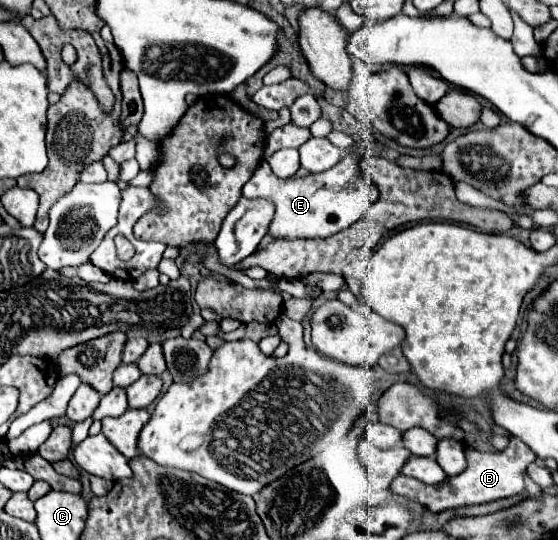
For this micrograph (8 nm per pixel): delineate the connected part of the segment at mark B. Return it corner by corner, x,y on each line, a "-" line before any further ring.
510,438
510,446
502,450
502,454
478,452
478,450
466,448
466,460
468,460
468,468
462,474
446,478
438,486
428,486
420,480
400,474
392,482
390,492
404,496
410,502
422,504
432,514
462,508
462,506
472,506
472,504
486,504
500,498
510,498
524,492
524,470
536,460
536,454
520,438

